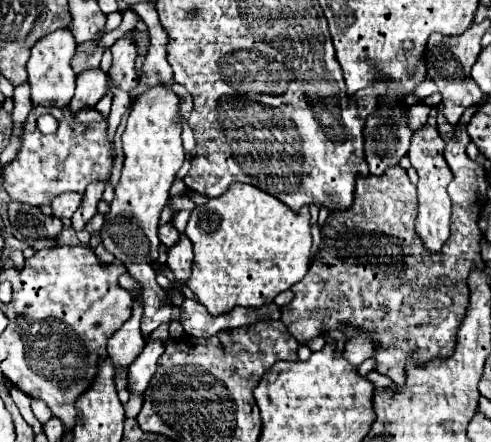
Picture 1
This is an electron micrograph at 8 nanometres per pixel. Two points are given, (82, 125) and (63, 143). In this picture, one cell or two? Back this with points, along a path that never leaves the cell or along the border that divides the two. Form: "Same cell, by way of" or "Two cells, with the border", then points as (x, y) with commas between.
Same cell, by way of (73, 138)

